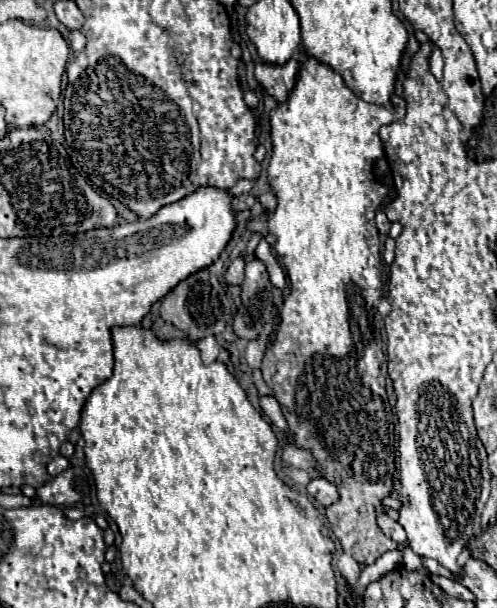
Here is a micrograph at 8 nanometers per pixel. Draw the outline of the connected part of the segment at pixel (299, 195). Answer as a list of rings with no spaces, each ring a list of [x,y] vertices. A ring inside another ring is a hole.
[[[308,58],[306,62],[302,62],[296,86],[292,90],[292,94],[288,96],[286,102],[278,104],[272,112],[270,112],[270,126],[272,126],[272,158],[270,158],[270,166],[268,166],[268,182],[278,198],[278,206],[272,214],[272,218],[268,218],[268,230],[270,234],[276,236],[276,244],[274,250],[278,252],[278,256],[282,256],[284,268],[288,272],[288,280],[290,280],[290,294],[284,298],[284,306],[280,312],[280,324],[278,330],[274,334],[274,340],[268,344],[268,350],[264,354],[262,360],[262,378],[268,384],[268,388],[274,392],[274,398],[280,402],[282,408],[286,408],[292,414],[284,414],[286,422],[288,422],[288,430],[290,430],[290,442],[298,448],[308,450],[314,460],[318,462],[318,470],[322,474],[322,478],[326,478],[328,482],[332,482],[338,488],[340,500],[332,506],[326,508],[326,518],[332,524],[332,532],[338,536],[342,548],[346,554],[350,554],[358,564],[370,566],[376,562],[376,558],[380,558],[384,552],[388,550],[396,550],[398,544],[392,538],[386,538],[384,532],[380,530],[380,526],[376,524],[376,516],[378,512],[386,512],[382,500],[386,496],[390,496],[390,492],[394,490],[394,472],[396,472],[396,434],[394,434],[394,414],[388,402],[386,392],[378,392],[378,402],[374,402],[374,394],[372,394],[372,376],[370,376],[370,368],[374,364],[374,368],[378,368],[384,360],[382,354],[382,336],[380,336],[380,326],[382,326],[382,316],[376,310],[376,304],[382,298],[382,256],[381,242],[379,240],[379,232],[374,226],[374,214],[378,210],[378,206],[388,198],[390,190],[388,186],[380,184],[374,180],[372,174],[372,162],[384,156],[384,148],[382,148],[382,140],[378,136],[378,130],[382,124],[394,122],[398,118],[402,118],[406,114],[406,102],[400,96],[394,96],[394,106],[392,108],[384,108],[384,106],[376,106],[376,104],[368,104],[364,100],[360,100],[358,96],[354,96],[354,92],[344,84],[342,76],[338,72],[334,72],[330,66],[320,64],[314,58]]]

